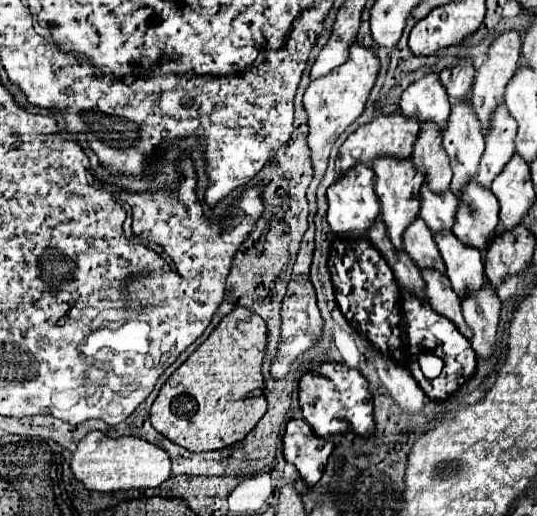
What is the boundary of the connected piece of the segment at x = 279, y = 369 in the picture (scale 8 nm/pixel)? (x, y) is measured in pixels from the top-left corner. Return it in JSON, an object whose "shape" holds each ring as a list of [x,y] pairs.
{"shape":[[[303,243],[301,249],[299,249],[297,263],[293,267],[293,275],[291,275],[291,281],[289,281],[289,287],[287,287],[287,293],[285,293],[285,299],[283,299],[283,309],[281,309],[283,325],[281,325],[279,353],[277,353],[277,357],[275,357],[273,365],[271,365],[273,379],[287,377],[291,363],[299,355],[303,355],[305,351],[309,351],[311,347],[315,347],[321,341],[321,335],[323,335],[323,317],[319,313],[317,301],[315,301],[315,291],[313,291],[313,285],[311,285],[311,279],[309,279],[311,261],[313,261],[311,243]]]}

